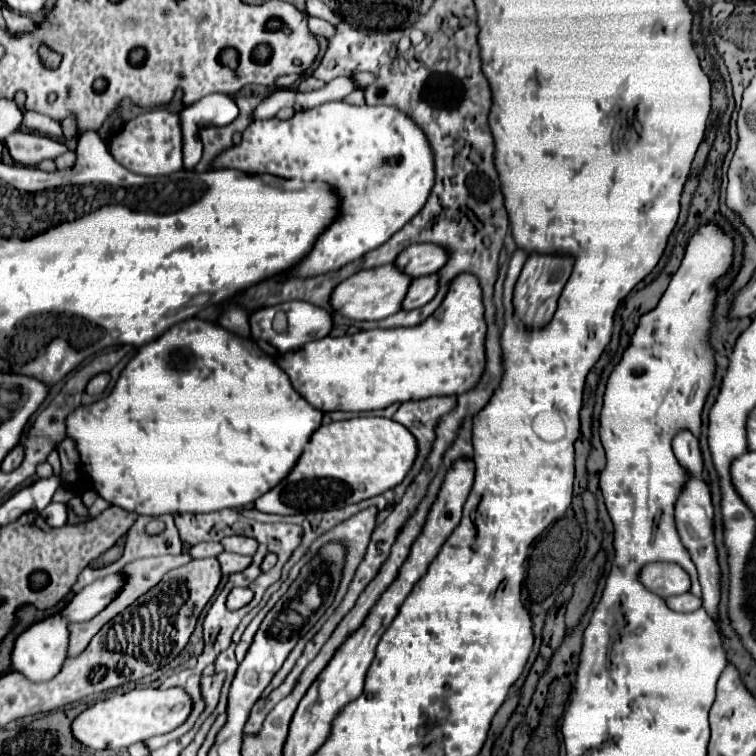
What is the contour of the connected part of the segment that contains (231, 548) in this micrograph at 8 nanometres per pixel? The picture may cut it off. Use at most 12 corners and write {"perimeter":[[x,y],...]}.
{"perimeter":[[247,536],[221,540],[227,552],[253,556],[257,542]]}

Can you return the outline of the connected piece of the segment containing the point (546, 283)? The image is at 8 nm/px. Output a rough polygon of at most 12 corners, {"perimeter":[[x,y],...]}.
{"perimeter":[[529,256],[513,290],[525,328],[551,322],[569,256]]}

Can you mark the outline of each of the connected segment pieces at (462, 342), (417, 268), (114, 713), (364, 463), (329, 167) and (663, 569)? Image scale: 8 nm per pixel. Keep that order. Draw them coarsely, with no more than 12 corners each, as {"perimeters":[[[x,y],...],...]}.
{"perimeters":[[[477,276],[411,328],[277,364],[317,410],[459,396],[485,368]],[[413,244],[393,262],[407,276],[439,272],[447,252],[437,244]],[[141,688],[83,710],[71,734],[119,750],[187,720],[181,688]],[[395,420],[319,426],[255,508],[341,508],[397,486],[417,442]],[[391,106],[253,120],[209,170],[321,180],[339,216],[295,274],[333,272],[423,208],[433,152]],[[669,562],[645,564],[639,580],[661,598],[689,592],[687,572]]]}

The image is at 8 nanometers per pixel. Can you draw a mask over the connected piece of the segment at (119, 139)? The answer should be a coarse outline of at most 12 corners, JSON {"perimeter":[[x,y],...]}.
{"perimeter":[[135,116],[111,136],[111,154],[135,174],[183,168],[179,116]]}

